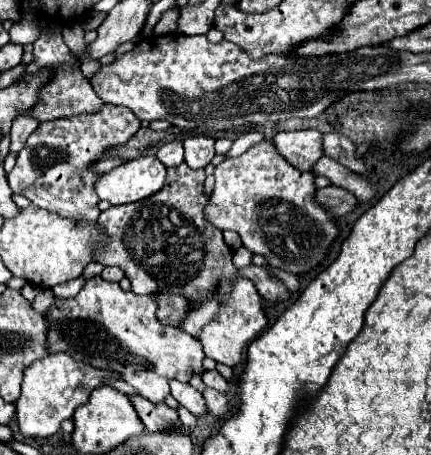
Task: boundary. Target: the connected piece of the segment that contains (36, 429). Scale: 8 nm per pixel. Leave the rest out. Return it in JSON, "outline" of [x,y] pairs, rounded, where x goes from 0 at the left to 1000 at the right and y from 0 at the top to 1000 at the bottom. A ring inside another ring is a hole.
{"outline":[[[155,774],[114,778],[109,787],[72,800],[58,813],[49,840],[49,870],[39,879],[39,923],[53,958],[77,958],[77,963],[123,958],[137,945],[142,927],[165,919],[169,905],[202,884],[216,853],[234,848],[244,831],[276,835],[267,818],[239,818],[230,809],[211,809],[211,800],[155,782]]]}

